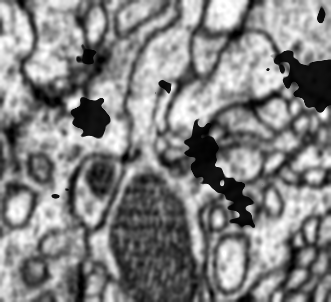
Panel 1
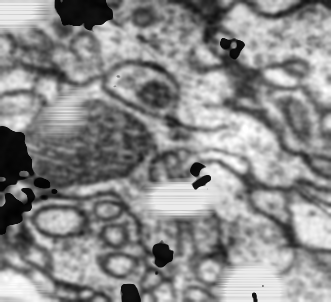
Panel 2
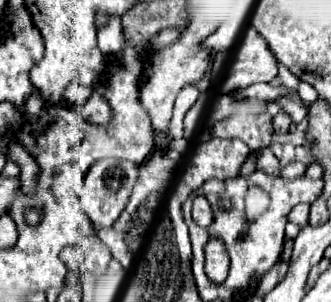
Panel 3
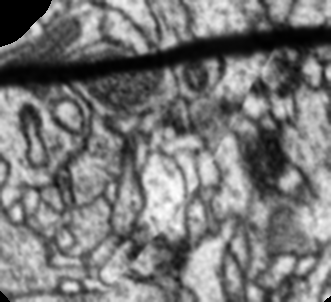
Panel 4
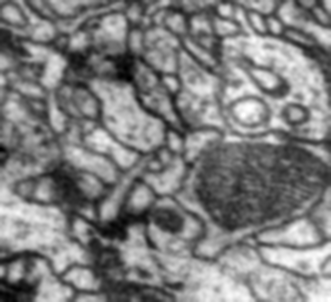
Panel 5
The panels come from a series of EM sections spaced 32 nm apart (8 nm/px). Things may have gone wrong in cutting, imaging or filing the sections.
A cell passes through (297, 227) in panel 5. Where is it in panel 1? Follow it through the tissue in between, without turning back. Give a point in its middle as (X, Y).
(94, 284)

